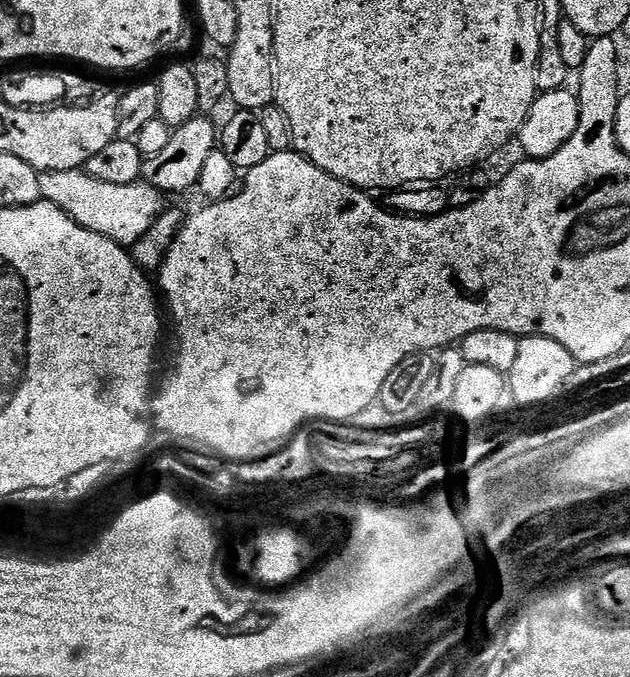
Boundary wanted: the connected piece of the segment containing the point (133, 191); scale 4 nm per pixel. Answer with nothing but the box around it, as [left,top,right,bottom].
[40,168,166,246]

